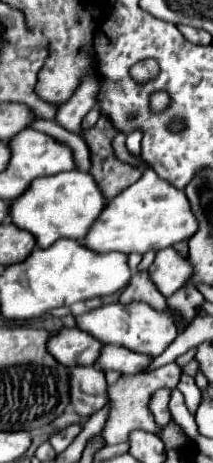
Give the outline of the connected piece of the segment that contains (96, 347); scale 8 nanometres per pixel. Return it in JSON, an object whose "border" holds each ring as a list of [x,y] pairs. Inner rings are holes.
{"border":[[[63,328],[55,336],[51,336],[47,350],[53,354],[63,366],[93,366],[97,362],[97,354],[101,354],[103,342],[87,334],[79,328]]]}

